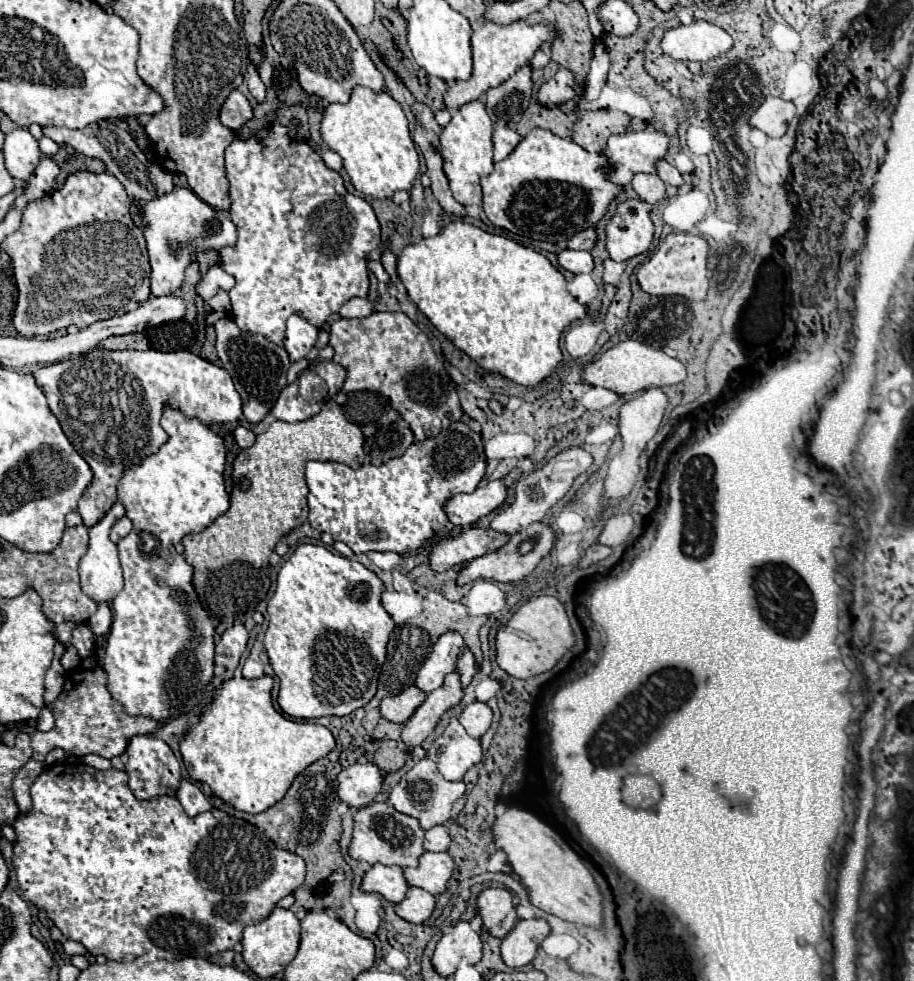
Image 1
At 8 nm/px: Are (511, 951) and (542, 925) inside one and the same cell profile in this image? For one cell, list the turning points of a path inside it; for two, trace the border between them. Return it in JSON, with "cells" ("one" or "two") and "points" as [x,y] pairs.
{"cells":"one","points":[[510,949]]}

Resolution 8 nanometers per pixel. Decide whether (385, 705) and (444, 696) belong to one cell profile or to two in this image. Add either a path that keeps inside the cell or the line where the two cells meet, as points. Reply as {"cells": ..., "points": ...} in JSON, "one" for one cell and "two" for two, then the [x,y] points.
{"cells":"two","points":[[403,724],[424,703],[427,693]]}

